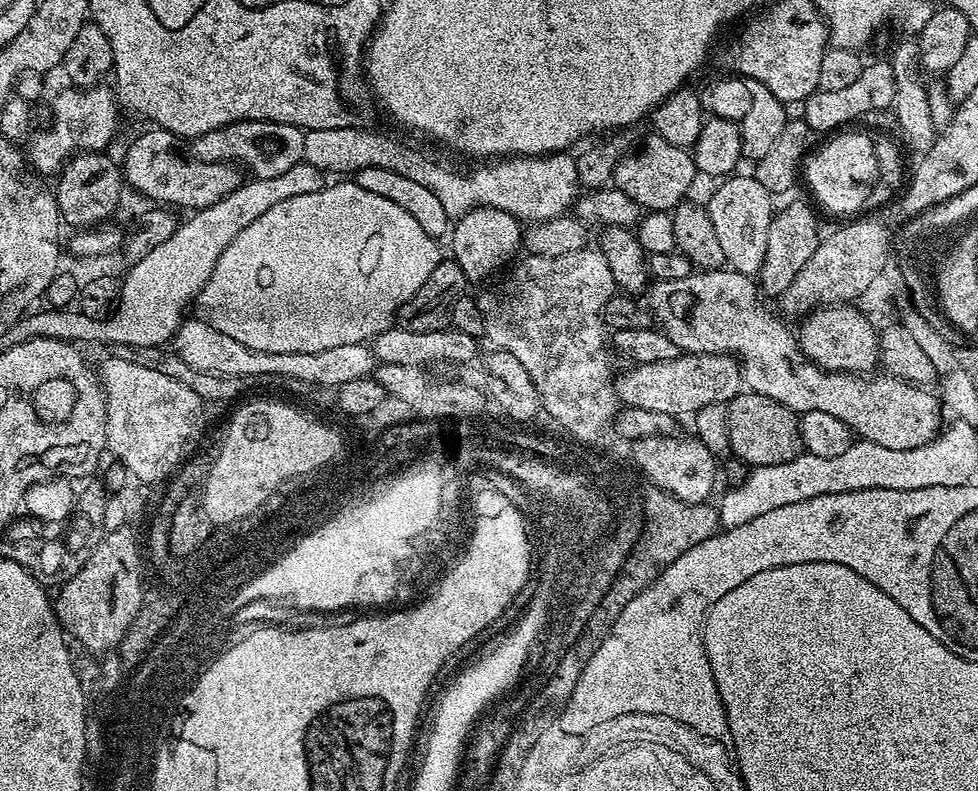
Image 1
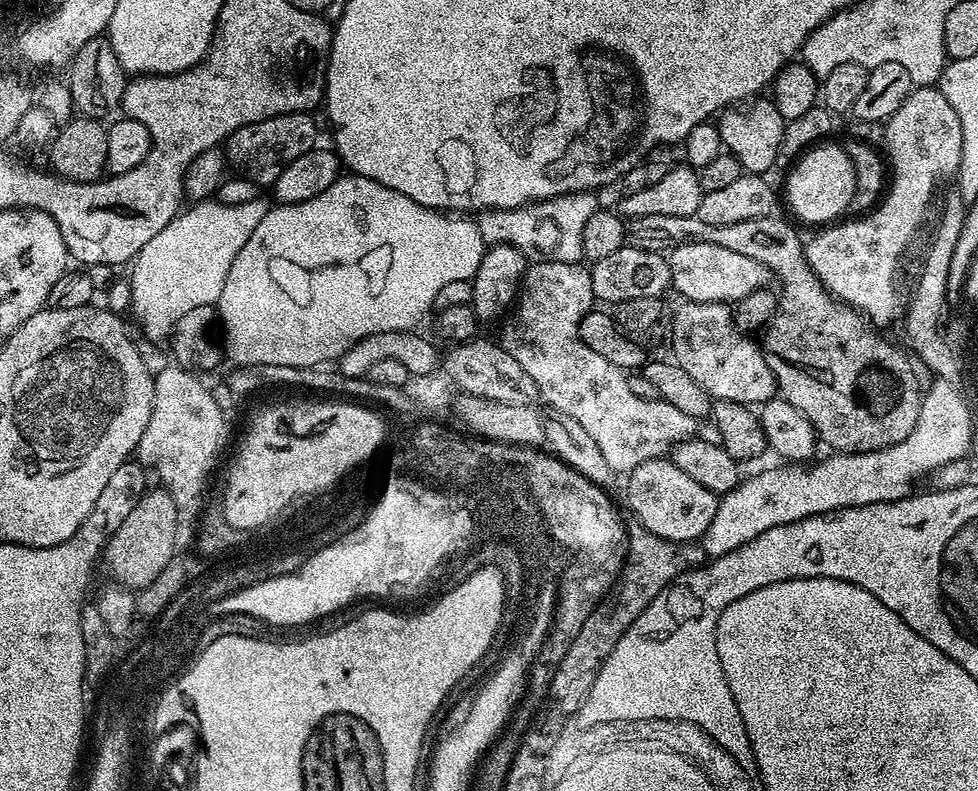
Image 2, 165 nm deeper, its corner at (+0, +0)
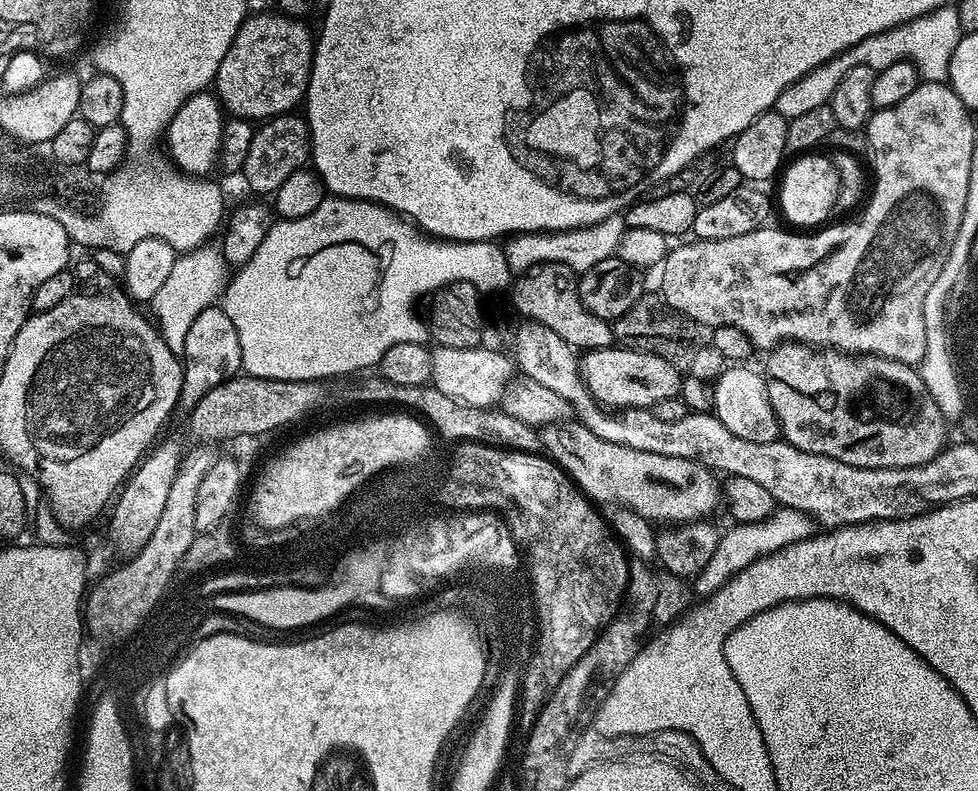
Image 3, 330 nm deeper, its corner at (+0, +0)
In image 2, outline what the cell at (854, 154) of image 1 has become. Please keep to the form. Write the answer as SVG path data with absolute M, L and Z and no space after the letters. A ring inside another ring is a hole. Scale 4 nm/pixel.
M829 142L821 143L819 146L813 146L808 149L807 152L803 153L795 161L794 167L787 173L788 176L788 204L793 208L794 211L797 212L798 215L801 216L802 219L805 220L808 224L820 224L819 226L827 225L829 222L835 221L837 218L835 216L845 215L848 212L848 203L852 201L852 195L854 194L854 190L856 189L856 179L854 178L854 166L850 162L850 158L845 154L843 147L839 143L837 144L828 144Z

